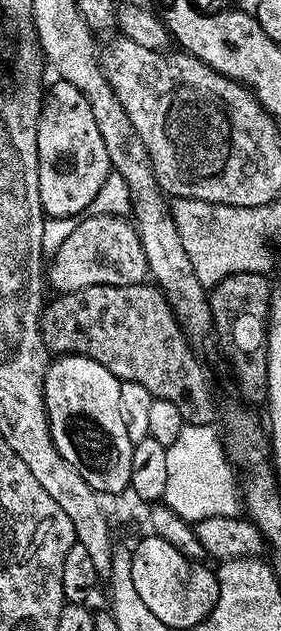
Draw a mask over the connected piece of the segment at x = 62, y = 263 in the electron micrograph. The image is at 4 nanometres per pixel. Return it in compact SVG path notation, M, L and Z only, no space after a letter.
M93 215L90 219L84 219L52 252L57 263L47 273L48 286L53 286L54 292L64 293L91 285L135 285L146 282L150 274L149 262L136 226L128 218L120 219L117 215Z

